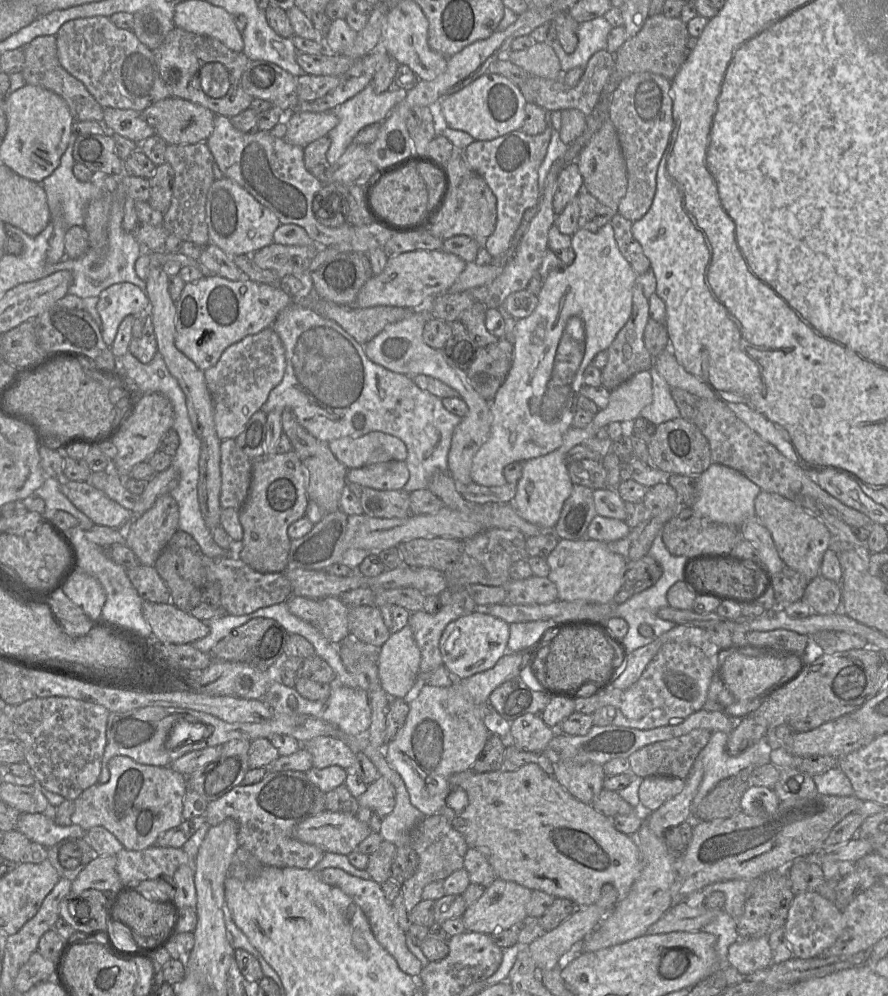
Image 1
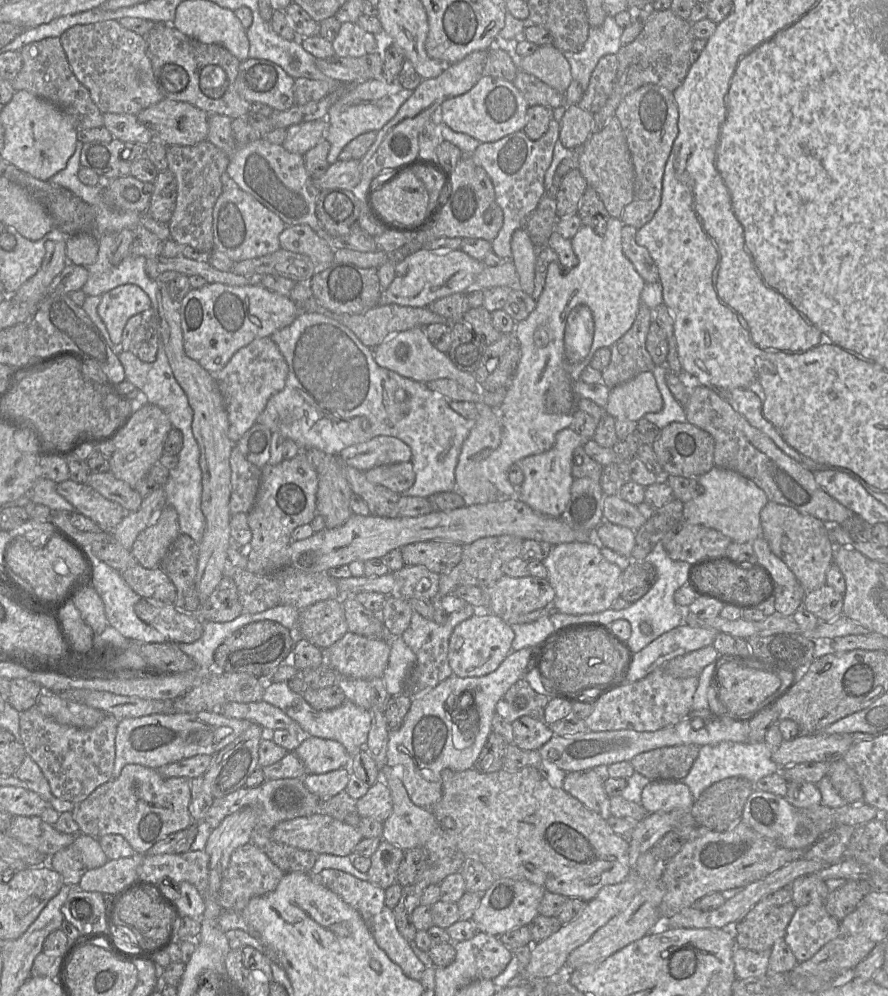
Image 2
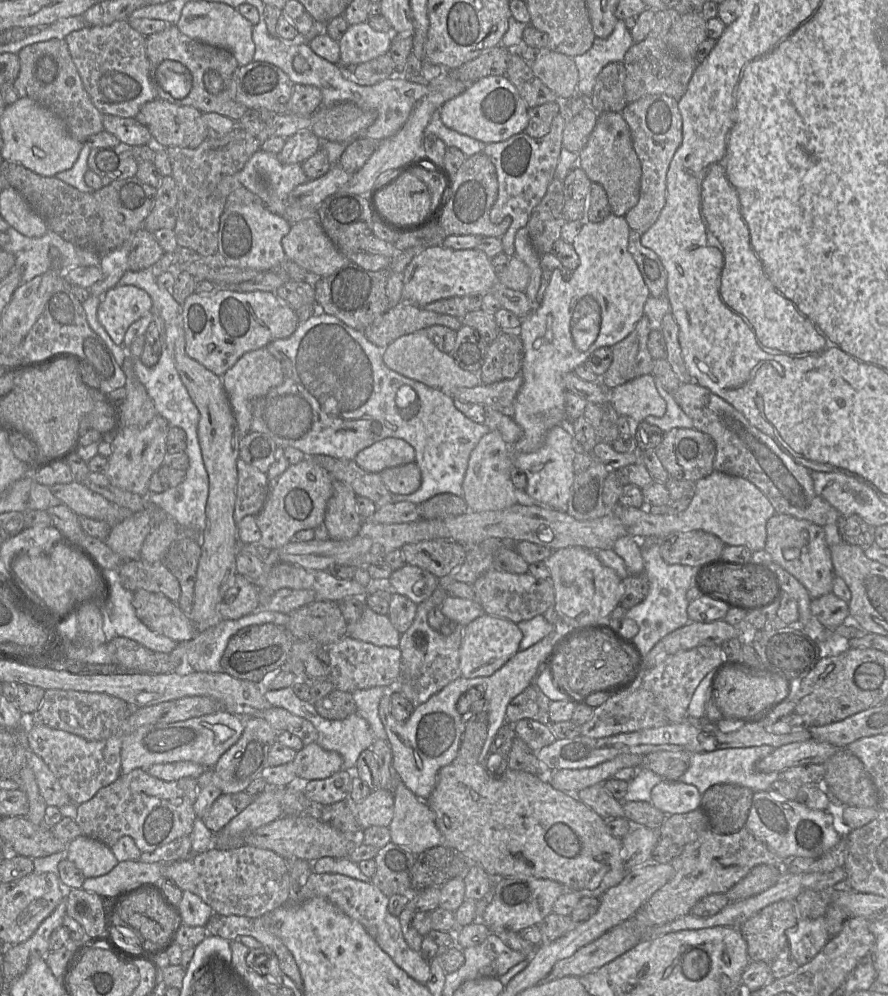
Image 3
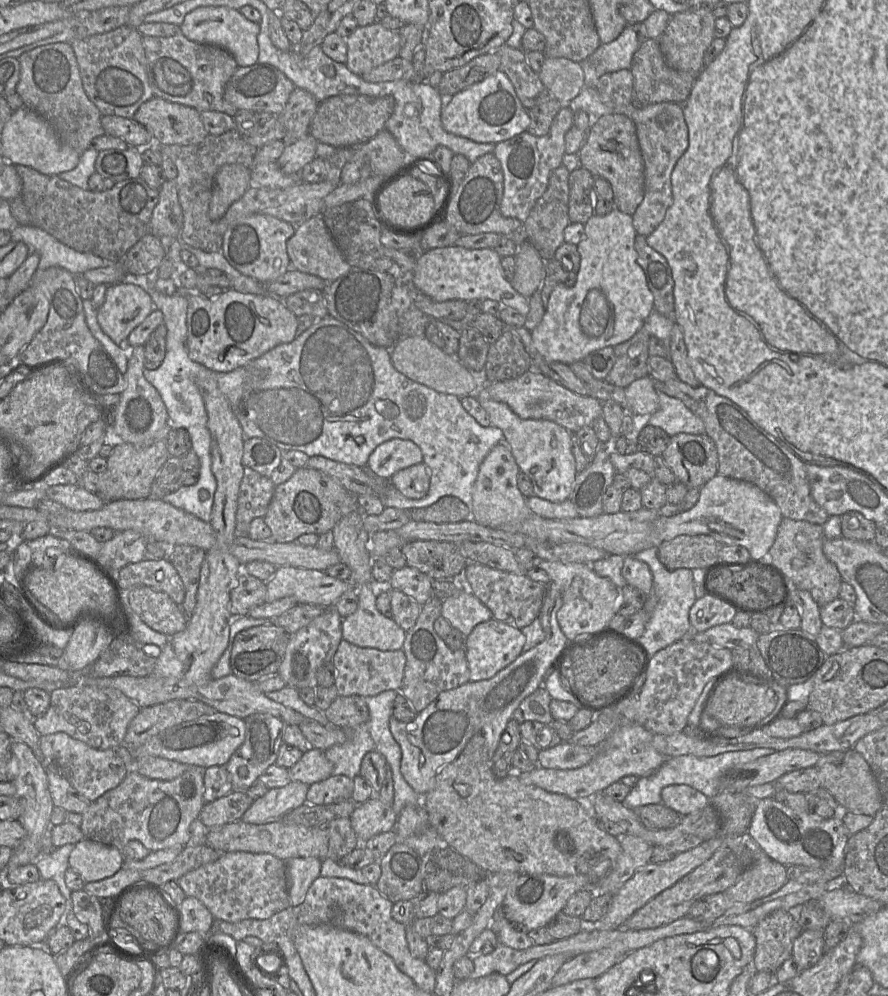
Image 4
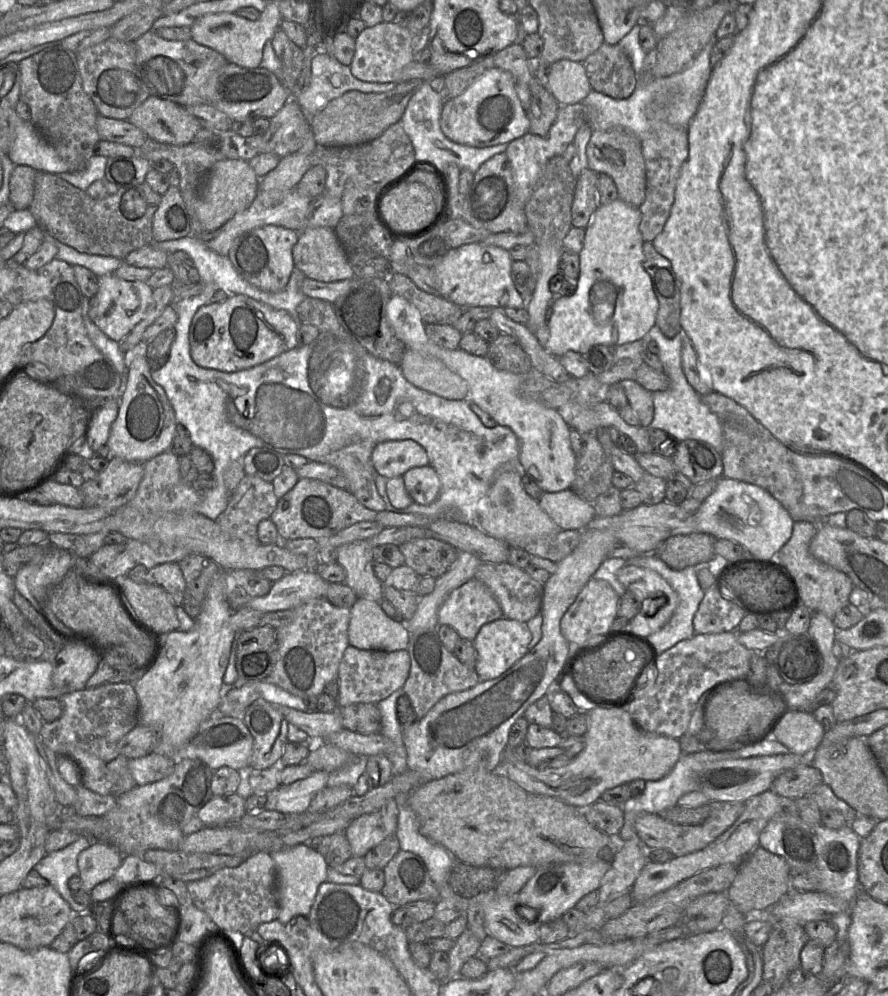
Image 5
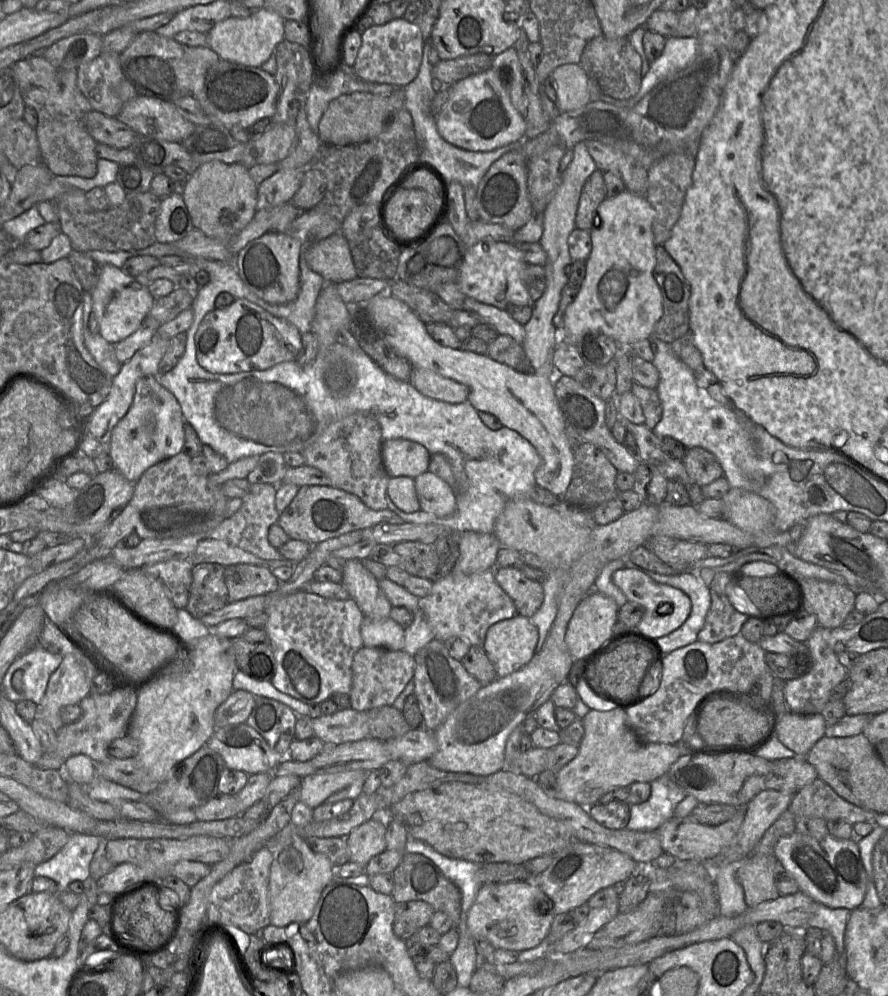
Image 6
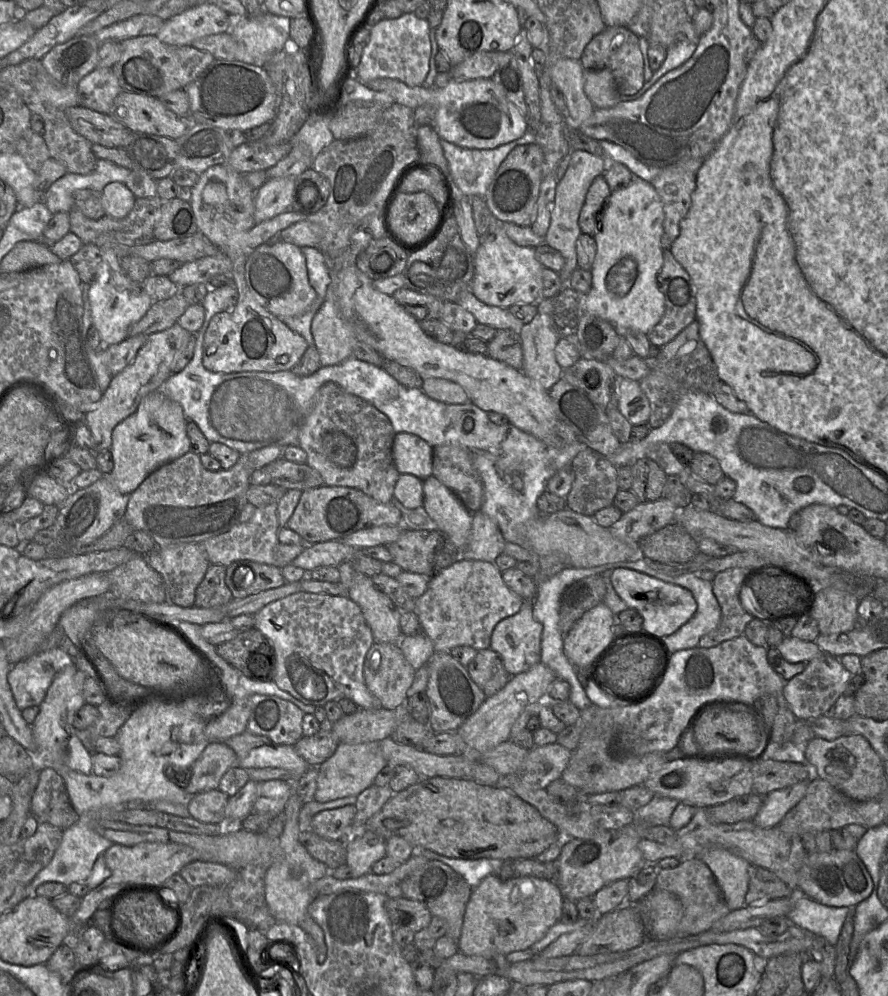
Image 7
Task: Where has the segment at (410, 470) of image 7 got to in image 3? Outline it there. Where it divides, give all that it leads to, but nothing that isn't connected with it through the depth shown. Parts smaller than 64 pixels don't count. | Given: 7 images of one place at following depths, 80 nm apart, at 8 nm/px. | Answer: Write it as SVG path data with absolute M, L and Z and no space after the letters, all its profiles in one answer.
M385 438L361 450L354 458L355 463L371 473L393 468L415 461L415 450L399 438Z

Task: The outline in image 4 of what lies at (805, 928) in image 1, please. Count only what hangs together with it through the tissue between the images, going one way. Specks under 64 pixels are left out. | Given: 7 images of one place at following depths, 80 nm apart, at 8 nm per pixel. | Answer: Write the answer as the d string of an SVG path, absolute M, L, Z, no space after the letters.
M803 930L793 943L792 957L802 970L814 966L825 952L825 934L821 930Z

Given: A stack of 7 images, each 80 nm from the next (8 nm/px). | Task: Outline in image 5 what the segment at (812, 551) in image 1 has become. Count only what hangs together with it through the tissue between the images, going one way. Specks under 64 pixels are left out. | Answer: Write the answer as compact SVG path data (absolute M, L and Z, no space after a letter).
M794 522L788 542L778 551L776 561L795 578L800 605L812 613L822 613L833 620L849 602L854 587L847 575L817 560L810 552L810 543L818 531L819 522Z

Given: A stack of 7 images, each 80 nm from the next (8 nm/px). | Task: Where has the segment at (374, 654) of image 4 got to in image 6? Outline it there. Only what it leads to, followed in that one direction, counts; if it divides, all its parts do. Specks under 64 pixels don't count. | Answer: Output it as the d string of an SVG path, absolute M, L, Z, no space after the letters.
M363 646L353 658L352 688L349 693L350 708L358 711L370 711L381 706L393 706L397 697L413 680L414 670L414 658L404 650Z

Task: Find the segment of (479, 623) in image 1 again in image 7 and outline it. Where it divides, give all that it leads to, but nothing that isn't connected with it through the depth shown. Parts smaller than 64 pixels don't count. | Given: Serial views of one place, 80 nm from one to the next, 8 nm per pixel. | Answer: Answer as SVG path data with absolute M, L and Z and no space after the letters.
M534 601L525 602L522 610L499 624L492 635L489 648L501 658L510 677L523 674L542 663L544 627L536 619L534 610Z

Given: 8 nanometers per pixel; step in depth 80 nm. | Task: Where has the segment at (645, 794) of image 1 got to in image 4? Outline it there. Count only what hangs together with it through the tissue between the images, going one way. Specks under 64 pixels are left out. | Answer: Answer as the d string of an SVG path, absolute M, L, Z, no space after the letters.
M670 785L663 788L661 801L683 817L709 805L709 799L704 794L688 785Z

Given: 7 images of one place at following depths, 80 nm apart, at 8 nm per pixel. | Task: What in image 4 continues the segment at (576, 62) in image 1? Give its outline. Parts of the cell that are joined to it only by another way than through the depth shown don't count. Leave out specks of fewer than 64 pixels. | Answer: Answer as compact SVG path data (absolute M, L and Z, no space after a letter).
M627 25L615 40L609 43L601 43L591 55L579 62L584 72L585 87L595 88L598 79L605 73L630 69L632 57L639 45L639 36L631 25Z

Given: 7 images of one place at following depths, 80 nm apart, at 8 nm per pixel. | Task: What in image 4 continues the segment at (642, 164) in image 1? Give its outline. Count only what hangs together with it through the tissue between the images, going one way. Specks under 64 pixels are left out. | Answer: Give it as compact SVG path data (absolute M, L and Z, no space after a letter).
M674 102L650 104L634 111L633 120L644 161L644 197L634 214L633 227L638 235L649 236L663 221L672 203L671 173L688 147L688 129L682 106Z

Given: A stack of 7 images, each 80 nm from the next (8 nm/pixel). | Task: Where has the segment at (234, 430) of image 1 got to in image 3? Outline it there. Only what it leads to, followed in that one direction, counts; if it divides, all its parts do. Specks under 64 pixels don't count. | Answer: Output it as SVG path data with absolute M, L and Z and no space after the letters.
M266 348L253 350L242 355L238 361L221 376L237 428L241 437L250 432L252 421L251 400L267 394L284 382L280 362Z

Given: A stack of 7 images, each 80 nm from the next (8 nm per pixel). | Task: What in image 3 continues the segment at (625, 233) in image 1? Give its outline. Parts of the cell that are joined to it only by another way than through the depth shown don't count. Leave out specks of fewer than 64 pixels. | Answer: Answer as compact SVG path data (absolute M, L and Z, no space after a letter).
M630 230L628 250L640 270L650 295L656 298L666 297L667 272L657 254L642 245L641 235L638 231Z

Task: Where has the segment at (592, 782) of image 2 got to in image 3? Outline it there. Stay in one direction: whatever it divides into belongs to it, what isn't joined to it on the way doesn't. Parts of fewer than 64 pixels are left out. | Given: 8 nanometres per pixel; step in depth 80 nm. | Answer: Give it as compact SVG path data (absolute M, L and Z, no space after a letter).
M603 784L584 788L575 796L605 821L624 818L622 802L610 795Z

